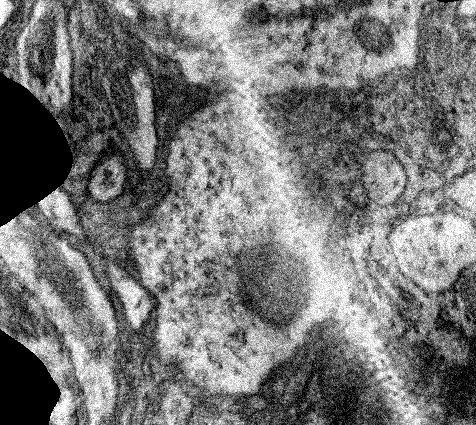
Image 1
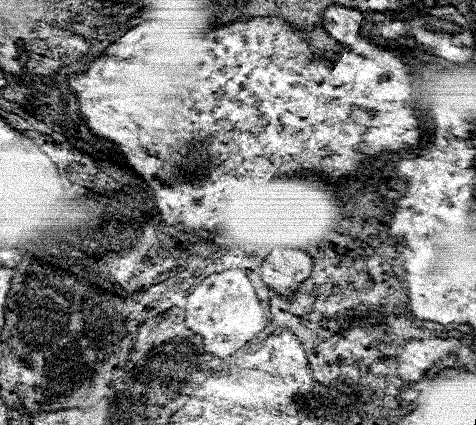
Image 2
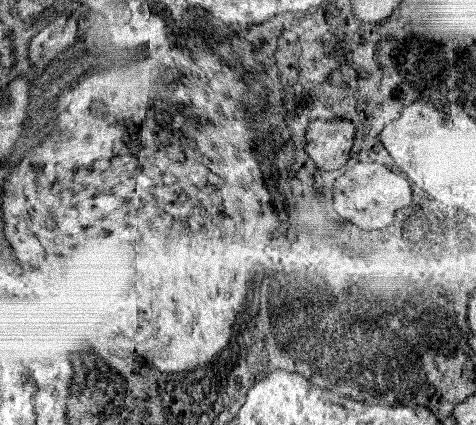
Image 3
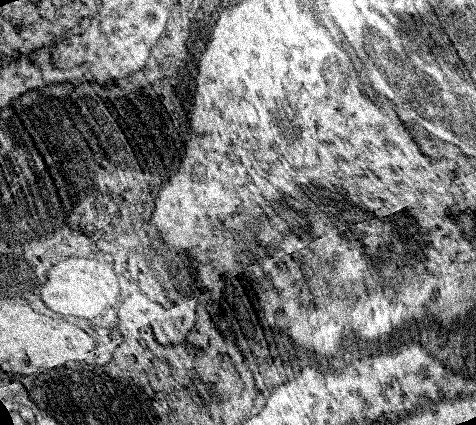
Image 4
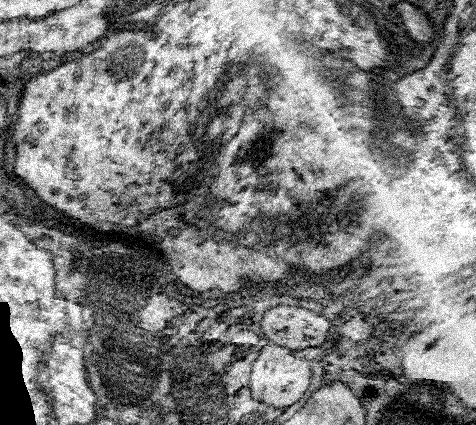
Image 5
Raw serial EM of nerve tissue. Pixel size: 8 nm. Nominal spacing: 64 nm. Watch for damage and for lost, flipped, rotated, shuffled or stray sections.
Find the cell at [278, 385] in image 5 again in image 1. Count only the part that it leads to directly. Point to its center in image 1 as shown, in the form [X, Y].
[432, 249]

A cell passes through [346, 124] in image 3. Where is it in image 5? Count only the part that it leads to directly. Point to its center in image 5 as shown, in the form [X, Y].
[292, 327]

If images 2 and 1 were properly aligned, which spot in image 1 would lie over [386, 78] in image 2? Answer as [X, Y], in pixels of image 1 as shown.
[193, 128]

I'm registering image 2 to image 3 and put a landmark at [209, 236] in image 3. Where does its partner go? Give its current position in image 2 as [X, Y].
[177, 169]

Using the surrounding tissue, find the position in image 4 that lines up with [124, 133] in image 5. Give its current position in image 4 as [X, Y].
[283, 90]

